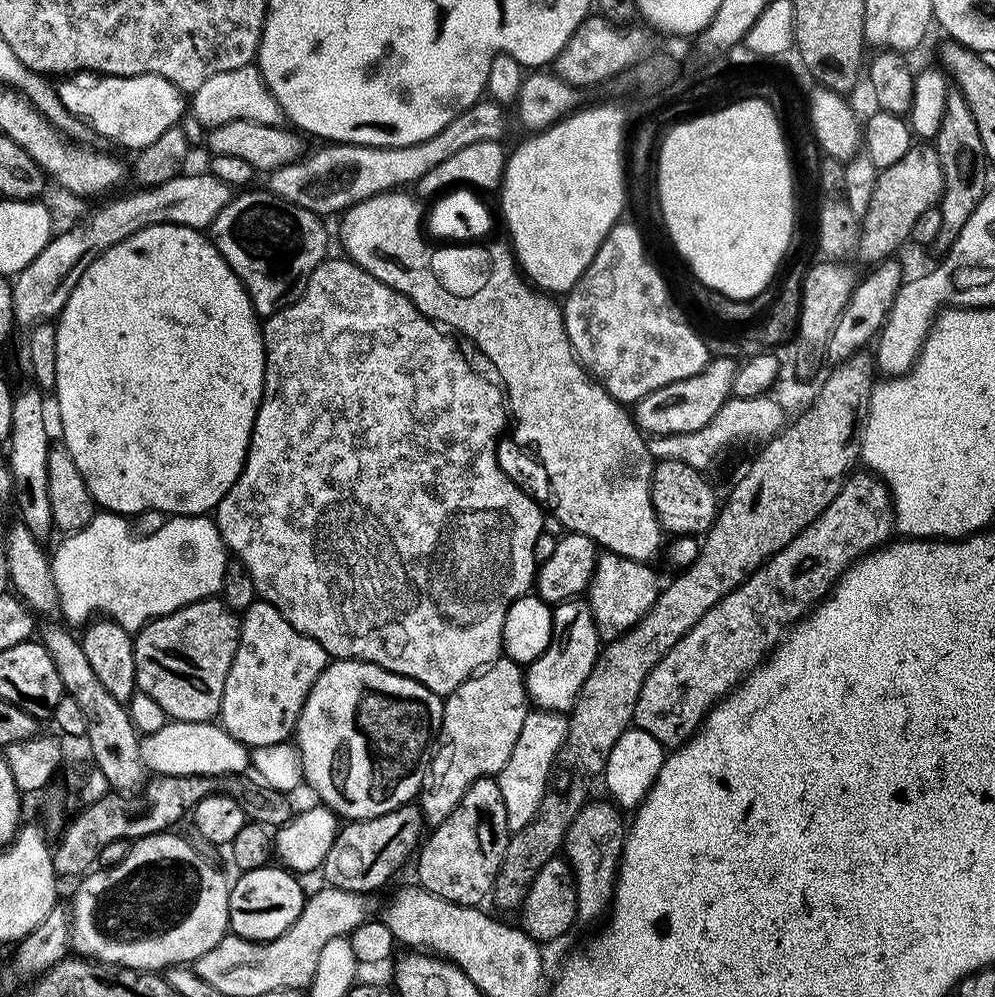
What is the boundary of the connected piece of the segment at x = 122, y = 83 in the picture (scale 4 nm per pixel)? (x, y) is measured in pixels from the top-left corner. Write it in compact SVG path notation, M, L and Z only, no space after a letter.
M94 72L69 75L55 85L66 110L83 120L97 137L113 140L124 148L139 150L150 146L166 130L181 123L186 96L161 76L102 76Z

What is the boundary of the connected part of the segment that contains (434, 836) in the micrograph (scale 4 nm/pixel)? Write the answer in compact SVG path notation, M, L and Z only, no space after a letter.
M484 776L475 780L466 794L462 794L452 813L427 833L414 860L415 879L421 888L438 898L460 904L483 905L483 900L487 901L493 895L509 837L502 790L495 778Z

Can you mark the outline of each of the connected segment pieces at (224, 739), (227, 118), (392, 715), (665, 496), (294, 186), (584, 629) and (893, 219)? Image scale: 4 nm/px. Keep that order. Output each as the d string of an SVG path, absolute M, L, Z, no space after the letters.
M168 720L160 730L140 738L139 757L146 768L151 768L151 771L153 768L155 775L170 777L240 776L251 765L249 749L213 721L202 723Z
M255 66L239 68L238 70L222 70L218 74L214 74L214 78L206 78L206 82L202 82L202 86L198 86L198 90L191 93L190 116L191 112L193 118L198 123L205 124L205 129L208 130L235 120L249 120L250 122L279 125L285 119L284 112L280 109L280 103L273 98L271 90L264 85L260 69Z
M333 659L325 668L324 673L314 682L314 686L298 714L294 733L294 747L300 753L300 771L303 783L309 784L320 795L319 803L323 807L332 809L337 817L348 822L369 820L375 816L386 814L395 808L400 808L404 804L413 803L419 797L420 789L424 787L424 776L428 773L428 763L432 761L436 733L440 730L440 719L443 713L444 706L441 697L426 686L422 686L417 680L411 680L402 674L394 674L377 664L367 664L365 660Z
M661 460L652 470L652 505L656 511L656 517L660 523L661 529L673 537L691 536L700 538L707 534L712 523L716 520L718 511L718 499L716 492L712 489L712 484L707 480L705 473L694 466L686 466L686 462L677 460Z
M481 98L470 105L462 114L458 114L438 134L426 138L417 144L410 146L394 146L393 148L375 148L365 144L337 144L335 142L325 143L324 148L316 148L305 151L294 162L286 166L278 166L273 172L267 173L267 191L274 193L278 198L286 198L286 202L294 202L294 206L302 206L321 218L335 217L343 214L349 208L366 198L374 198L383 192L403 189L405 186L415 185L416 181L422 179L434 166L446 162L446 158L458 154L466 146L474 146L474 142L486 142L487 140L503 141L504 131L508 128L508 116L505 105L498 104L491 98Z
M577 598L555 605L552 609L550 646L546 646L540 657L527 665L524 674L529 701L546 712L571 713L583 683L594 670L601 649L602 641L587 599Z
M916 142L894 166L879 169L876 174L873 198L862 214L858 256L875 266L897 255L896 251L909 243L914 222L926 210L937 207L944 195L944 168L935 147L928 142Z

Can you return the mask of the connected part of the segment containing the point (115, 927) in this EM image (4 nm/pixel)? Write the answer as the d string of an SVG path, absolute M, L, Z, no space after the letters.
M167 830L137 839L122 862L112 868L89 871L79 881L81 884L70 903L70 948L77 957L151 972L170 968L174 964L194 962L206 954L206 950L218 946L220 939L229 931L229 881L224 881L225 873L220 868L199 857L183 835L172 834Z

